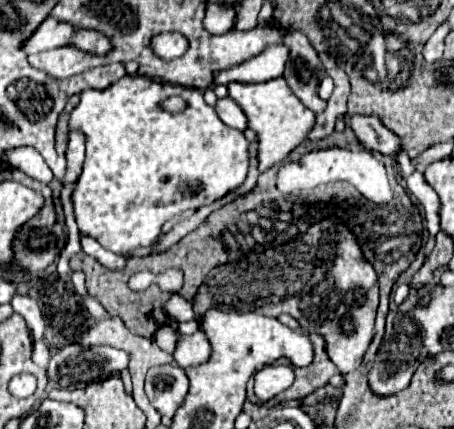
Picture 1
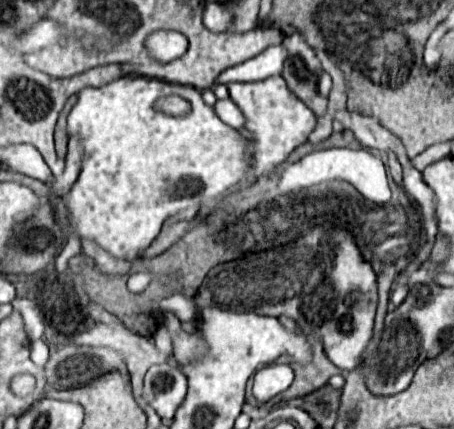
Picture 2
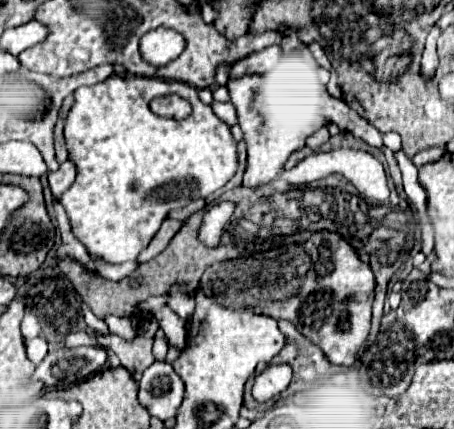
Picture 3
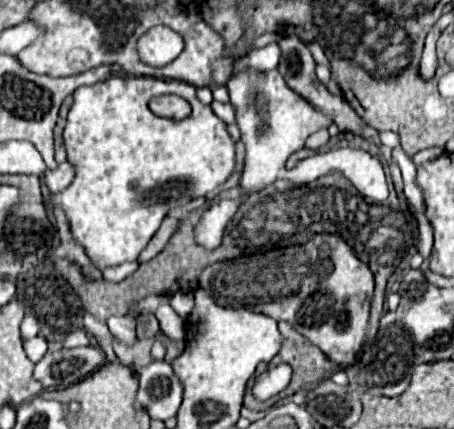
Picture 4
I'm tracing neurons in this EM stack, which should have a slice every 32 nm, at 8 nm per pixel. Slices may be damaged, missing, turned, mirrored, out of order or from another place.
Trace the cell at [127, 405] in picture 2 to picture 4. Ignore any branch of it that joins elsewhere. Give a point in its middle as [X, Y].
[106, 423]

